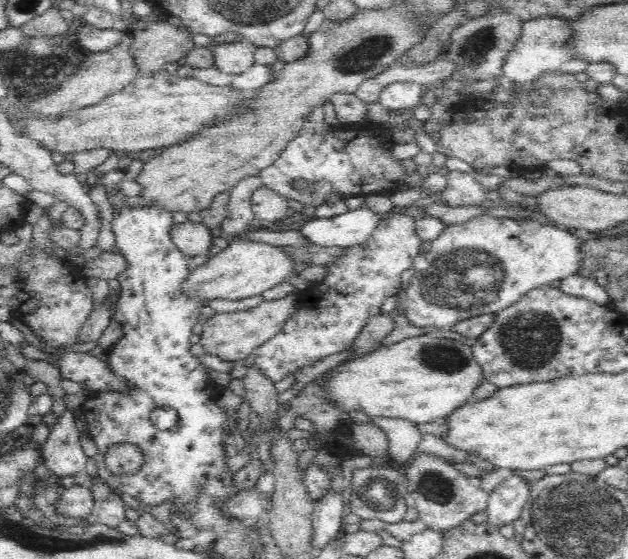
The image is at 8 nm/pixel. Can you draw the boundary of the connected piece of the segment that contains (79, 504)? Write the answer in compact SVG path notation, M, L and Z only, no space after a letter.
M75 484L68 489L60 489L60 496L56 512L70 518L87 517L93 512L95 498L90 486Z

